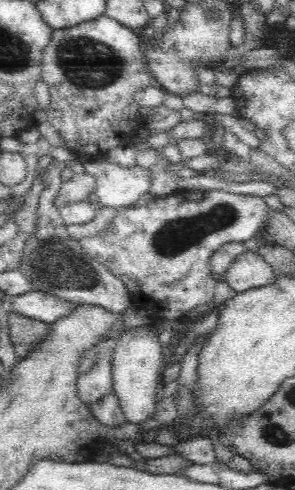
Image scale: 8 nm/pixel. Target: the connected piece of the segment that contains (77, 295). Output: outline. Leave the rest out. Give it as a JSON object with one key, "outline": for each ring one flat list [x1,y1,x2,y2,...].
{"outline":[[49,165,43,179,39,198,39,216,35,234,25,241,25,251,19,263,19,270,30,281,32,289,57,295,66,301,75,301,90,306,100,306,108,312,123,313,130,307,130,292,122,280,118,279,105,265,88,256,78,240,66,234,66,222,62,220,55,198,60,185,60,167]]}

